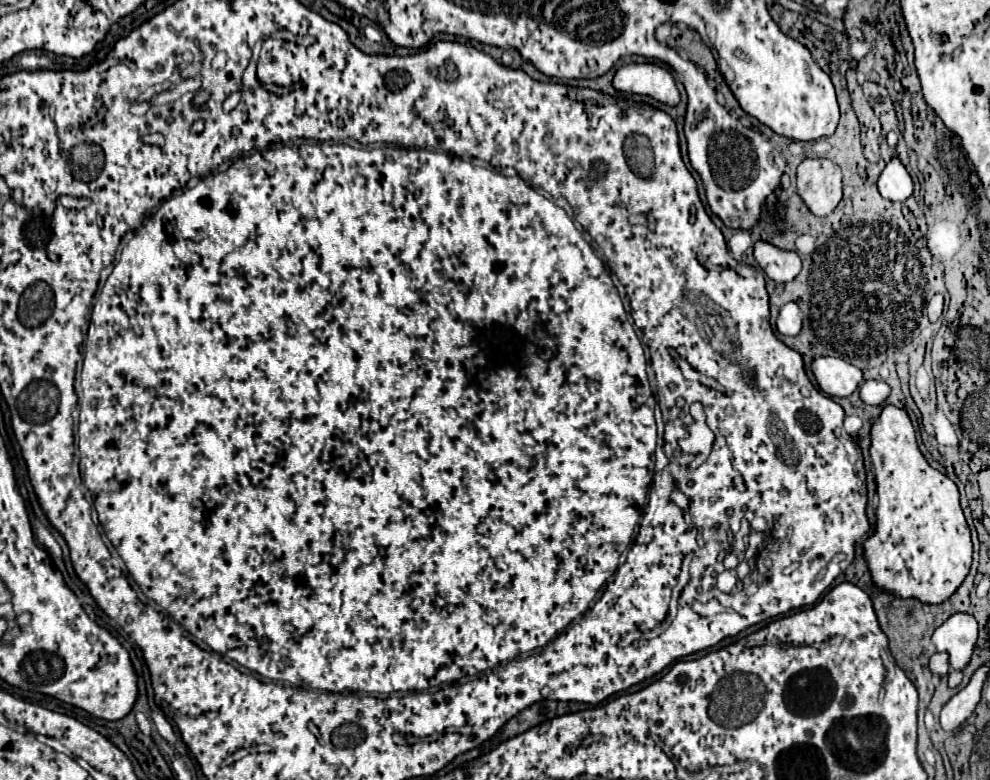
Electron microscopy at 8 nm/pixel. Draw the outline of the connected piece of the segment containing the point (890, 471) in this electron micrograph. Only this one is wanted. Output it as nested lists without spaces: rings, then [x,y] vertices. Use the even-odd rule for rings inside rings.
[[[886,405],[870,429],[872,471],[878,485],[878,511],[874,533],[862,543],[864,561],[878,589],[888,589],[902,599],[918,599],[924,605],[940,605],[948,601],[962,585],[972,563],[970,529],[958,501],[956,483],[944,473],[932,469],[920,453],[914,437],[914,427],[904,409]]]

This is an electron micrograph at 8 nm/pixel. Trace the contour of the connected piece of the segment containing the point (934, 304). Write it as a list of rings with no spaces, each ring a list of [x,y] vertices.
[[[934,295],[934,297],[930,299],[930,303],[928,303],[928,319],[930,319],[932,323],[940,319],[940,315],[942,315],[942,305],[944,305],[942,295]]]

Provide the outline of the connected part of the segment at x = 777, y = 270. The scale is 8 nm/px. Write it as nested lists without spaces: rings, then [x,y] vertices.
[[[766,241],[754,243],[754,259],[770,279],[782,281],[782,283],[792,281],[802,269],[802,263],[796,251],[776,249],[772,243],[766,243]]]

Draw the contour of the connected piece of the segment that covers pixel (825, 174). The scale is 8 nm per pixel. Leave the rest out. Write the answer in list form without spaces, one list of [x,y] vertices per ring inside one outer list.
[[[804,159],[798,165],[798,195],[814,215],[830,215],[842,199],[840,167],[830,159]]]

